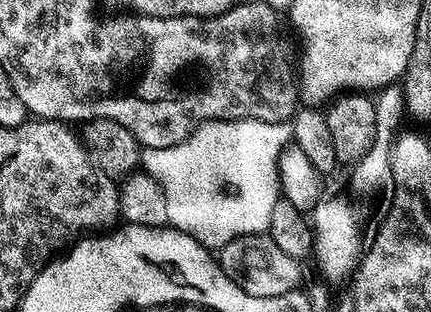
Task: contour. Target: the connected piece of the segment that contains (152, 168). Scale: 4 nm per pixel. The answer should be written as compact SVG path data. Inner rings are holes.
M234 118L228 122L201 122L183 142L169 148L144 149L142 169L159 183L167 201L167 220L174 229L208 248L221 248L229 240L246 234L263 236L269 228L269 212L281 197L278 160L284 147L292 141L291 124L262 122L256 118Z

